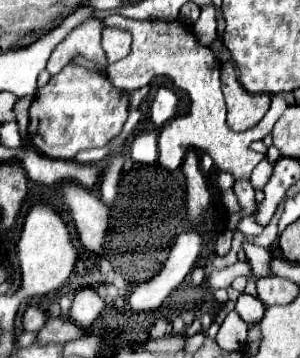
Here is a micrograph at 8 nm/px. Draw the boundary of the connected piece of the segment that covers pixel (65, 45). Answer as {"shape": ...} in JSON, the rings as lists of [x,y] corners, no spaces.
{"shape":[[[96,17],[86,19],[74,31],[70,31],[64,37],[64,41],[60,41],[60,45],[56,45],[56,49],[52,51],[52,55],[48,59],[48,67],[46,67],[48,73],[50,75],[60,73],[76,55],[86,57],[86,59],[96,61],[102,67],[106,67],[104,51],[100,47],[102,31],[104,31],[104,19],[96,19]]]}

